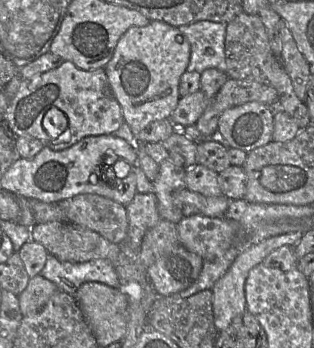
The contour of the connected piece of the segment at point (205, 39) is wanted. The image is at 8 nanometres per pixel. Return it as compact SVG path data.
M208 20L197 21L188 25L179 26L179 30L188 39L191 47L188 70L202 73L208 68L217 68L226 73L225 36L227 23Z

